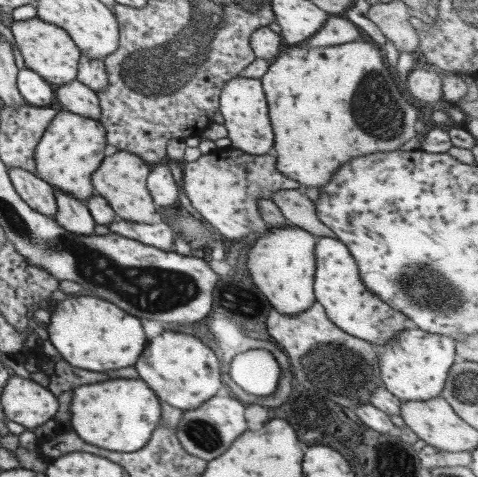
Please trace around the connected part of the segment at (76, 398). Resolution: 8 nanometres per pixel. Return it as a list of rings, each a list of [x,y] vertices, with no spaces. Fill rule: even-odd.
[[[139,377],[107,379],[72,390],[70,426],[84,443],[112,452],[134,452],[148,443],[160,422],[159,398]]]

